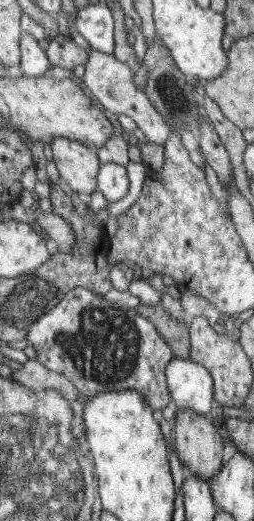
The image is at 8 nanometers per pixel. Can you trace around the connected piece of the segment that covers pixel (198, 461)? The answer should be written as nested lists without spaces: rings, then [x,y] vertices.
[[[179,409],[174,418],[174,448],[186,473],[195,473],[204,479],[213,479],[221,472],[223,462],[223,438],[217,428],[205,418],[191,409]]]

